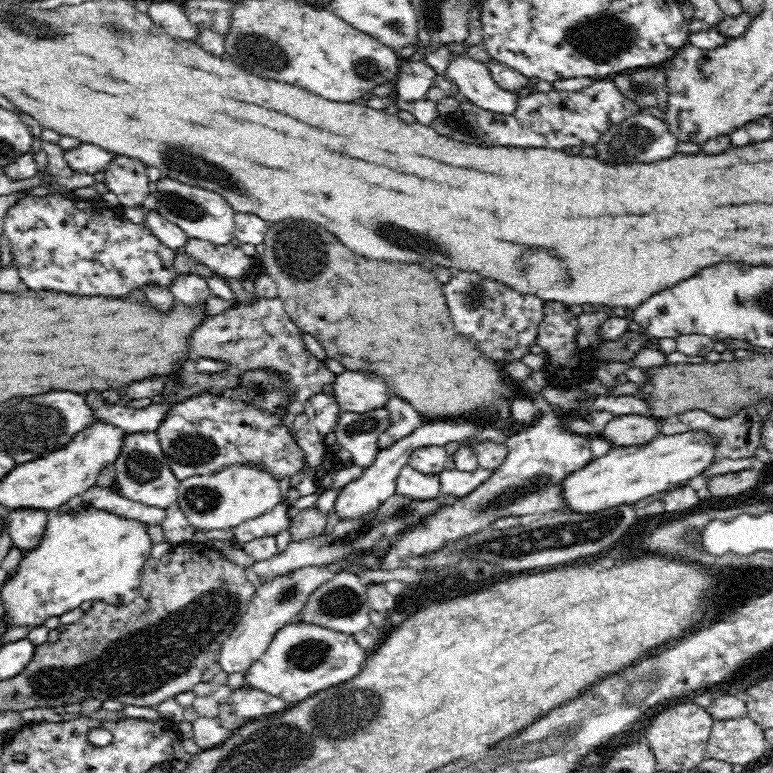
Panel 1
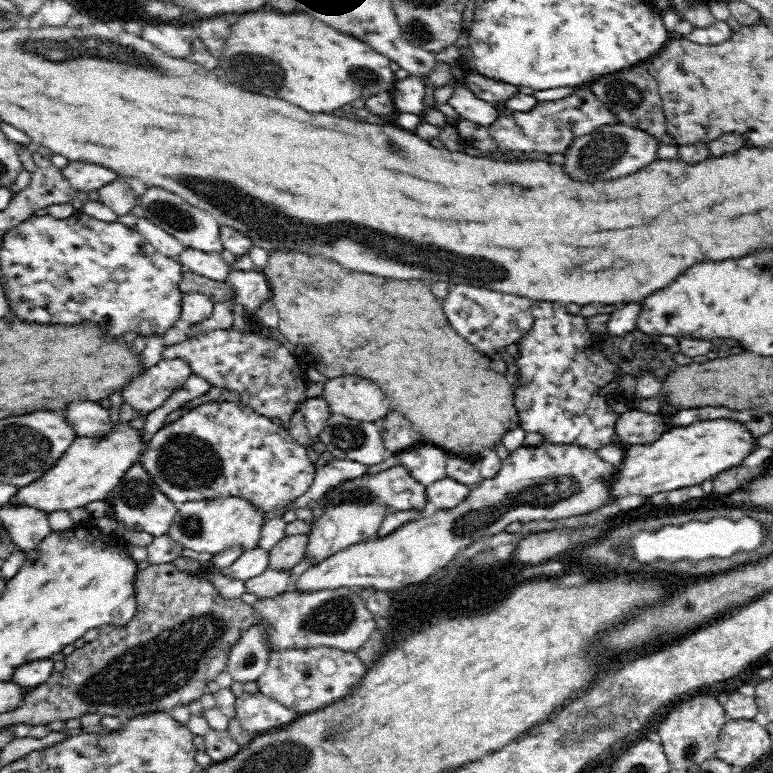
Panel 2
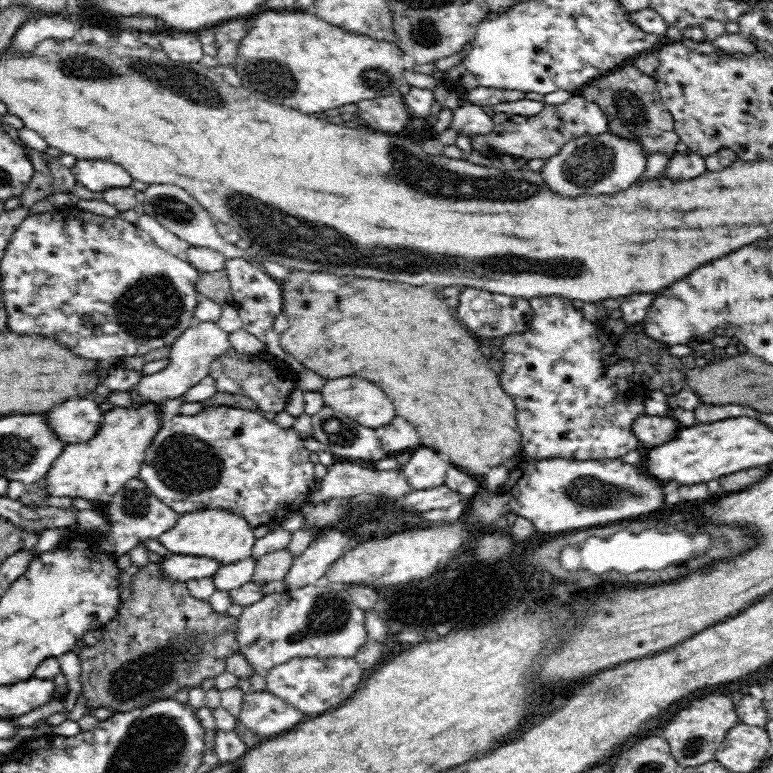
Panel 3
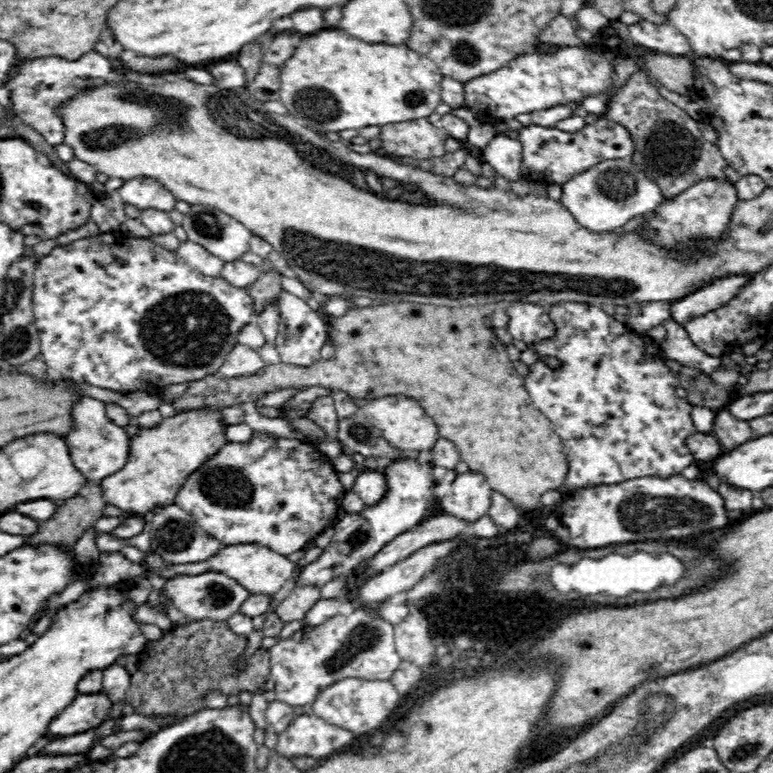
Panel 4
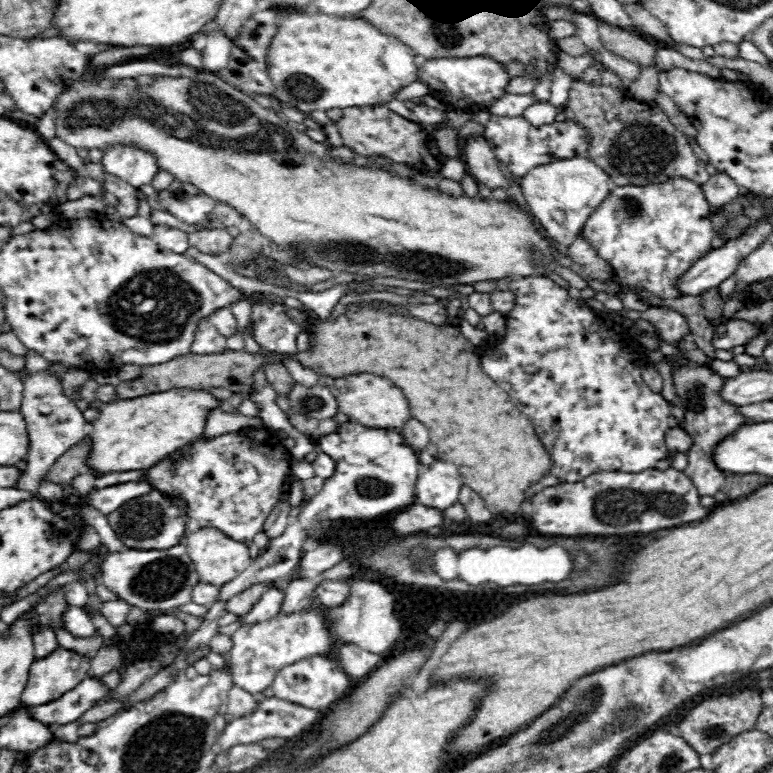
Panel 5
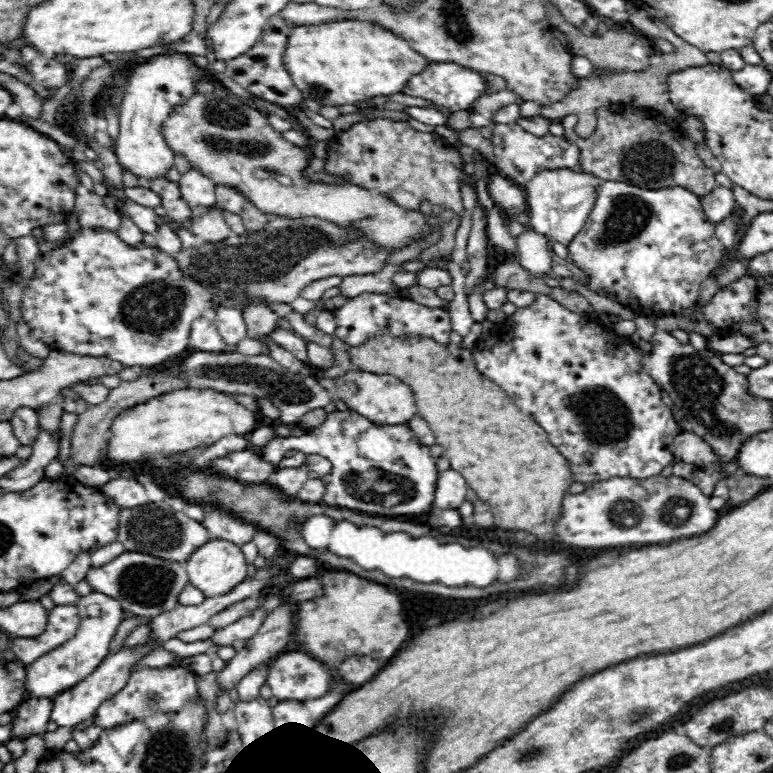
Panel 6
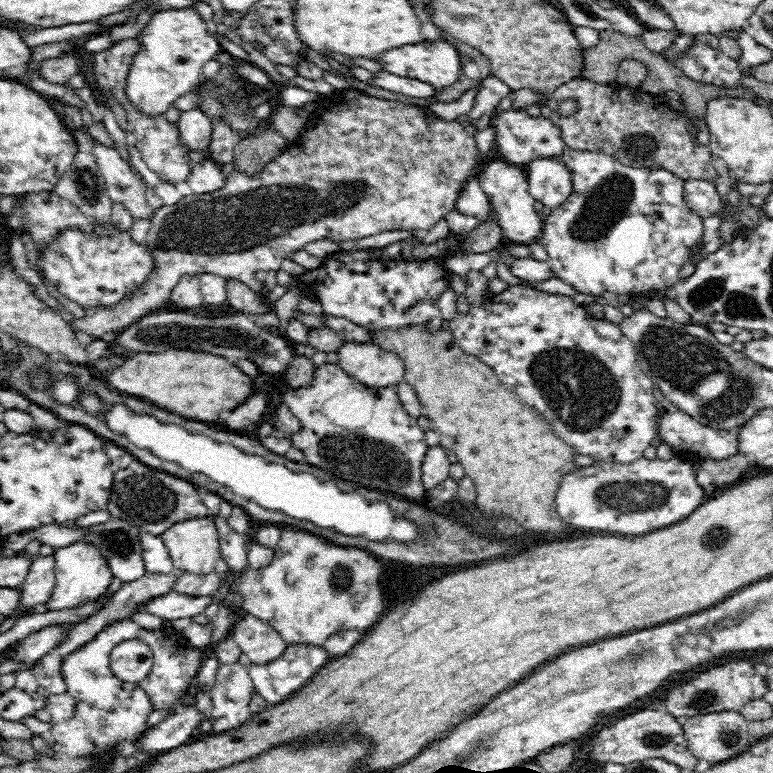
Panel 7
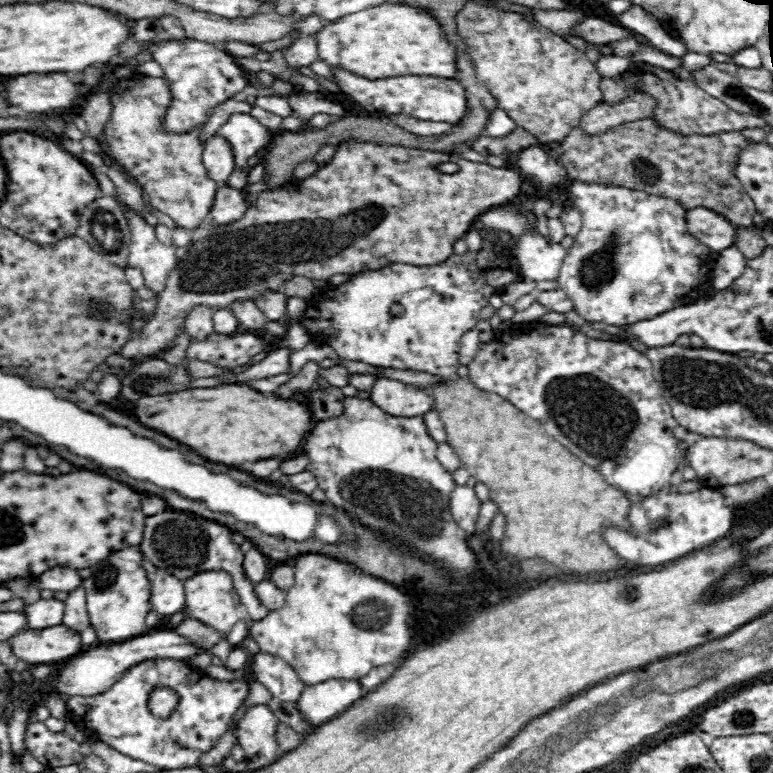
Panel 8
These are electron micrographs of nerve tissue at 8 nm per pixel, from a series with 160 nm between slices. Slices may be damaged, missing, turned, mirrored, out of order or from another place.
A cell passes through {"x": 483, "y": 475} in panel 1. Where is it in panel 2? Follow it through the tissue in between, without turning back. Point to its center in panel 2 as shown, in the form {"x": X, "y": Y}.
{"x": 446, "y": 494}

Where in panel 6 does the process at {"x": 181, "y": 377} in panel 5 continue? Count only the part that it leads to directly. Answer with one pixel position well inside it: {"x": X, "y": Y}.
{"x": 92, "y": 433}

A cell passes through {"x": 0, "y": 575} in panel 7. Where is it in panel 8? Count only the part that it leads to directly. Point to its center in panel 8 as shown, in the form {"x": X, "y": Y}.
{"x": 50, "y": 613}

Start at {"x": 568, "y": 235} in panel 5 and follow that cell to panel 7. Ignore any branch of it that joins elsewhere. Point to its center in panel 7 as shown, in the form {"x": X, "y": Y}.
{"x": 548, "y": 180}

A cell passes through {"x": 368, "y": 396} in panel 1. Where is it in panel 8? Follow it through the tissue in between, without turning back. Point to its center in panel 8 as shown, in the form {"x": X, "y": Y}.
{"x": 399, "y": 399}

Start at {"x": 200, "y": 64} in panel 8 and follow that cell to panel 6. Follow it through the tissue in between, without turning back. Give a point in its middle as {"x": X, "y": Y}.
{"x": 157, "y": 88}

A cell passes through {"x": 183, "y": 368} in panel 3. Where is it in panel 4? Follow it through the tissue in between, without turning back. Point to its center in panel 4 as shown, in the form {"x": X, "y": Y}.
{"x": 241, "y": 361}

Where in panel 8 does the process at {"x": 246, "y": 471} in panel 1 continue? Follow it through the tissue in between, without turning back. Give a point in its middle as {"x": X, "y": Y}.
{"x": 211, "y": 597}

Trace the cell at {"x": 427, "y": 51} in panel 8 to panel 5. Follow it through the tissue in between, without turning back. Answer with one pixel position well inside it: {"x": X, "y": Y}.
{"x": 319, "y": 63}

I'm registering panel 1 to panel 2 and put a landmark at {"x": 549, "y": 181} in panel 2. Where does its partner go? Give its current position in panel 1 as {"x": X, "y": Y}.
{"x": 562, "y": 179}

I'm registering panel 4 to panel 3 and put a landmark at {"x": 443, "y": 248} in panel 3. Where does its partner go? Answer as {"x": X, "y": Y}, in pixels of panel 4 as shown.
{"x": 477, "y": 265}

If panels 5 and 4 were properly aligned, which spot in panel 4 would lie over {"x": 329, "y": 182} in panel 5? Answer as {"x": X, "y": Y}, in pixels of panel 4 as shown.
{"x": 362, "y": 201}

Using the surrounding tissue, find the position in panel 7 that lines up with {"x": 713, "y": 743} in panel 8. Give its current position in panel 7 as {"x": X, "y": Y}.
{"x": 684, "y": 719}

